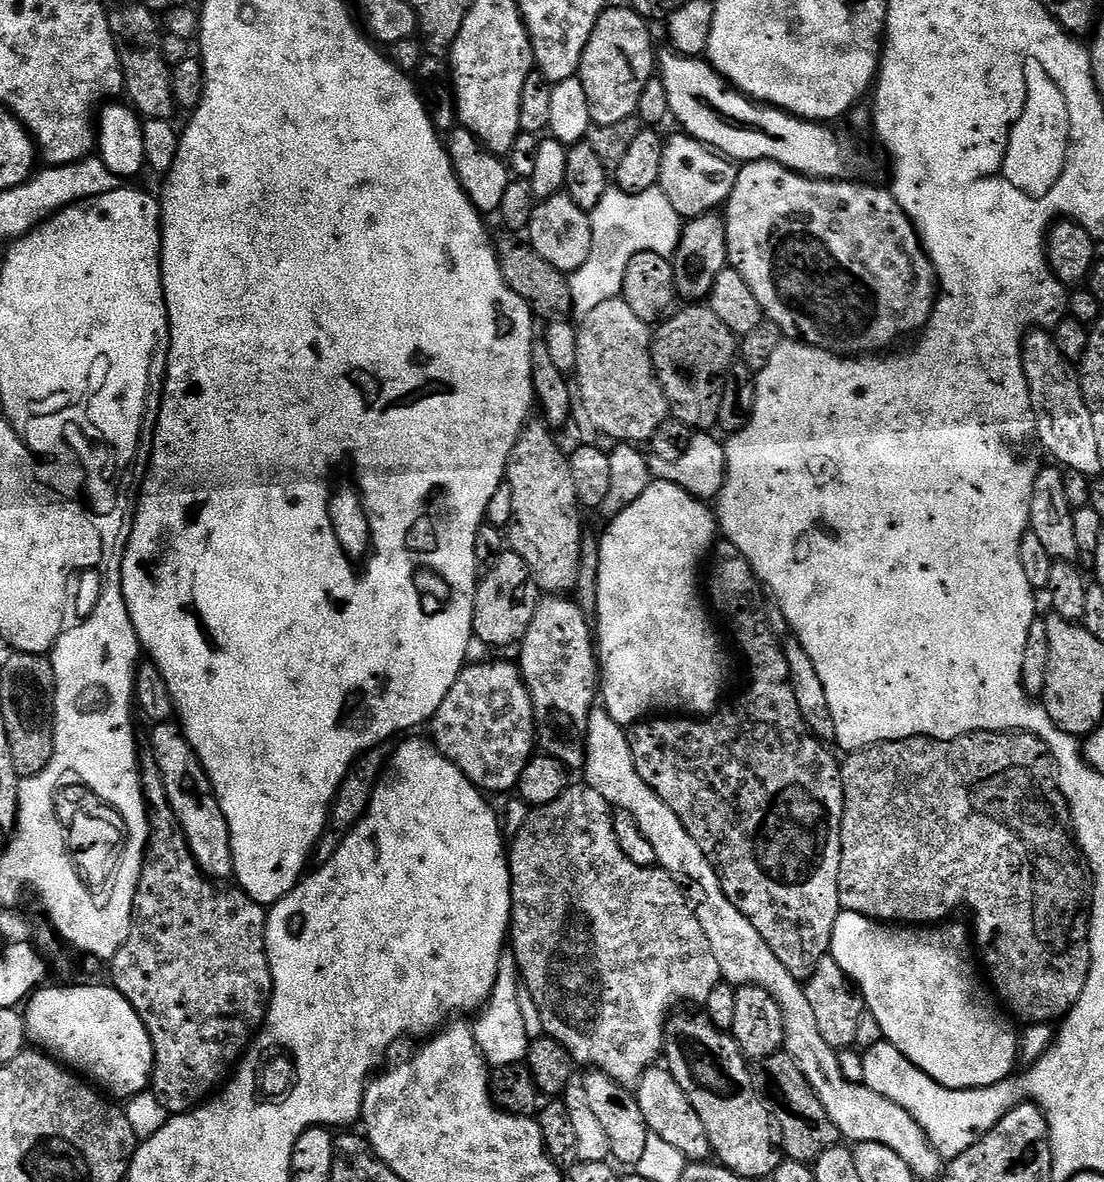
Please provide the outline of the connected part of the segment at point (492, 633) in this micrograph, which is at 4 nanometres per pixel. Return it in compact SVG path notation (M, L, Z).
M514 551L501 552L479 577L476 586L473 637L484 644L493 644L496 648L504 648L507 644L519 645L534 618L537 603L538 589L526 562L522 562L520 555Z

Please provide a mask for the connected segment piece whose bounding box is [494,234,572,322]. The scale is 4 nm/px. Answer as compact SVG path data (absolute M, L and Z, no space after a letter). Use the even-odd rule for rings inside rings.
M512 234L495 237L494 247L496 249L496 260L500 264L502 278L528 303L529 308L537 317L540 316L544 322L567 321L572 316L572 299L570 298L570 286L568 276L565 273L554 270L542 254L538 254L532 249L527 239L517 238Z

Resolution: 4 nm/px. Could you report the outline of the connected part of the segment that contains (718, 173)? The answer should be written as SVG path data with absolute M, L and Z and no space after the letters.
M679 134L668 136L664 142L662 154L662 174L658 185L670 198L670 206L678 210L681 218L704 216L708 212L716 212L728 201L730 190L734 190L737 165L727 156L721 156L715 148L698 142L693 136Z

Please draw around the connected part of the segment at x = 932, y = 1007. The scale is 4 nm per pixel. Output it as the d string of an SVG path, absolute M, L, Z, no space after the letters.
M841 911L834 922L830 954L834 962L842 966L849 980L855 983L867 1011L878 1018L884 1040L893 1044L914 1066L947 1088L994 1086L1009 1079L1012 1071L1018 1068L1018 1028L990 991L978 968L976 973L971 964L974 948L970 943L969 929L952 923L956 922L944 922L939 926L893 926L862 914Z

